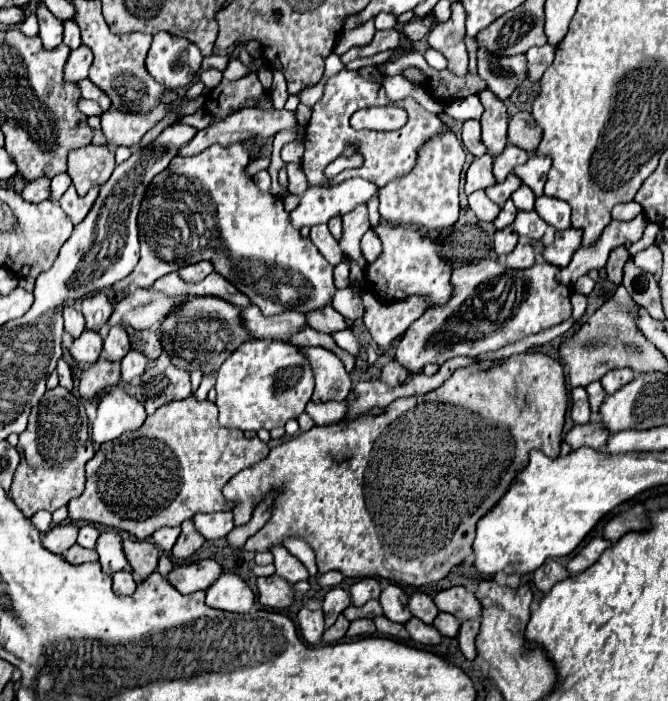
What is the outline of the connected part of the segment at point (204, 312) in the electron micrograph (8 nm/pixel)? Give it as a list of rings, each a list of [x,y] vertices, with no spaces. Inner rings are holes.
[[[190,296],[184,308],[178,308],[162,324],[162,346],[170,354],[170,360],[176,368],[188,372],[200,370],[202,374],[216,372],[228,354],[234,352],[242,342],[250,340],[246,328],[240,324],[240,308],[216,300],[216,298],[198,298]]]

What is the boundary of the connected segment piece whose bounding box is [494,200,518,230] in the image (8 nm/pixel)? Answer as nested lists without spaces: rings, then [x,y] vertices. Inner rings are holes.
[[[508,200],[508,202],[502,206],[502,210],[500,210],[500,214],[496,216],[496,220],[494,220],[494,226],[496,226],[496,230],[510,226],[510,224],[514,222],[516,214],[518,214],[518,208],[514,206],[514,202],[512,202],[512,200]]]

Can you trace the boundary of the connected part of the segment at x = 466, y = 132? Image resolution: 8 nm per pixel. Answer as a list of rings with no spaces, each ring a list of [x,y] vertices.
[[[468,120],[464,122],[464,128],[462,128],[462,142],[464,146],[468,148],[468,152],[476,158],[480,158],[482,154],[486,154],[486,146],[480,138],[480,122],[478,120]]]

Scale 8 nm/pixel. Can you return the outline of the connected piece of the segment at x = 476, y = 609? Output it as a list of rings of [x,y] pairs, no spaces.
[[[454,586],[448,590],[442,590],[434,596],[434,604],[440,612],[452,614],[456,620],[472,620],[482,614],[482,606],[476,600],[472,592],[468,592],[464,586]]]

